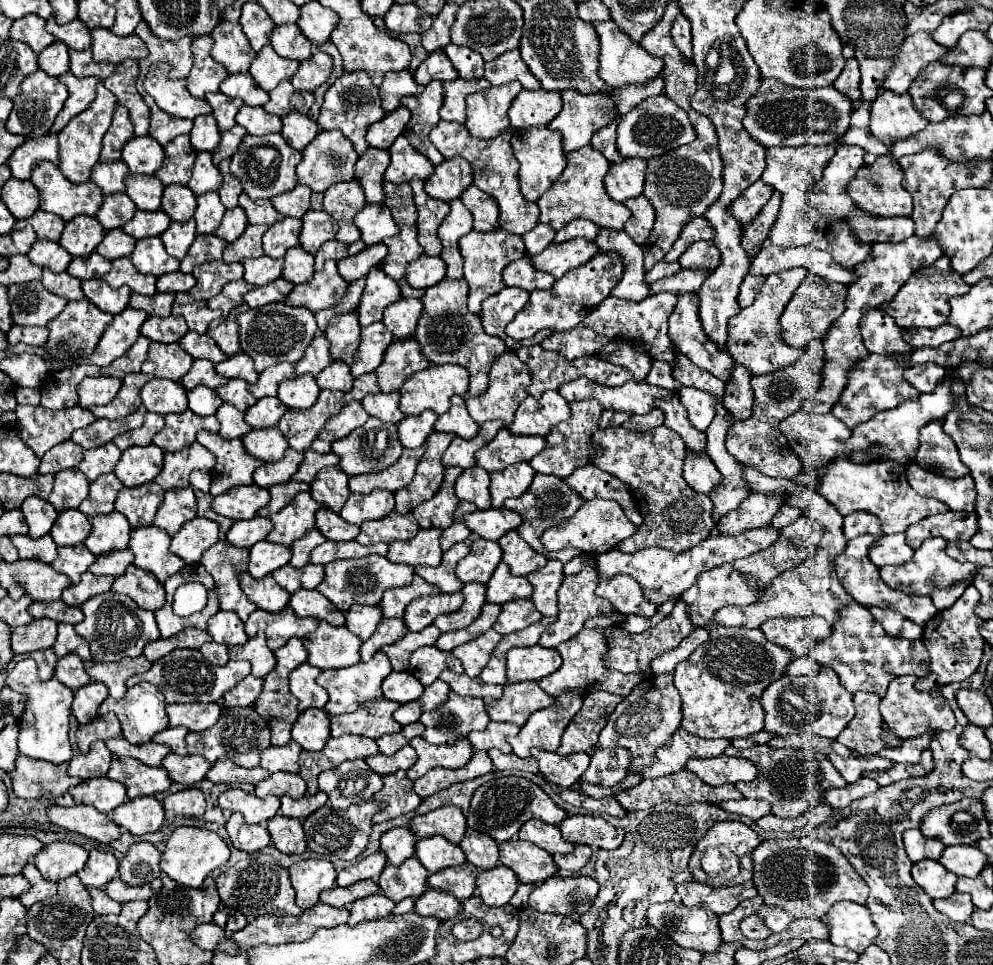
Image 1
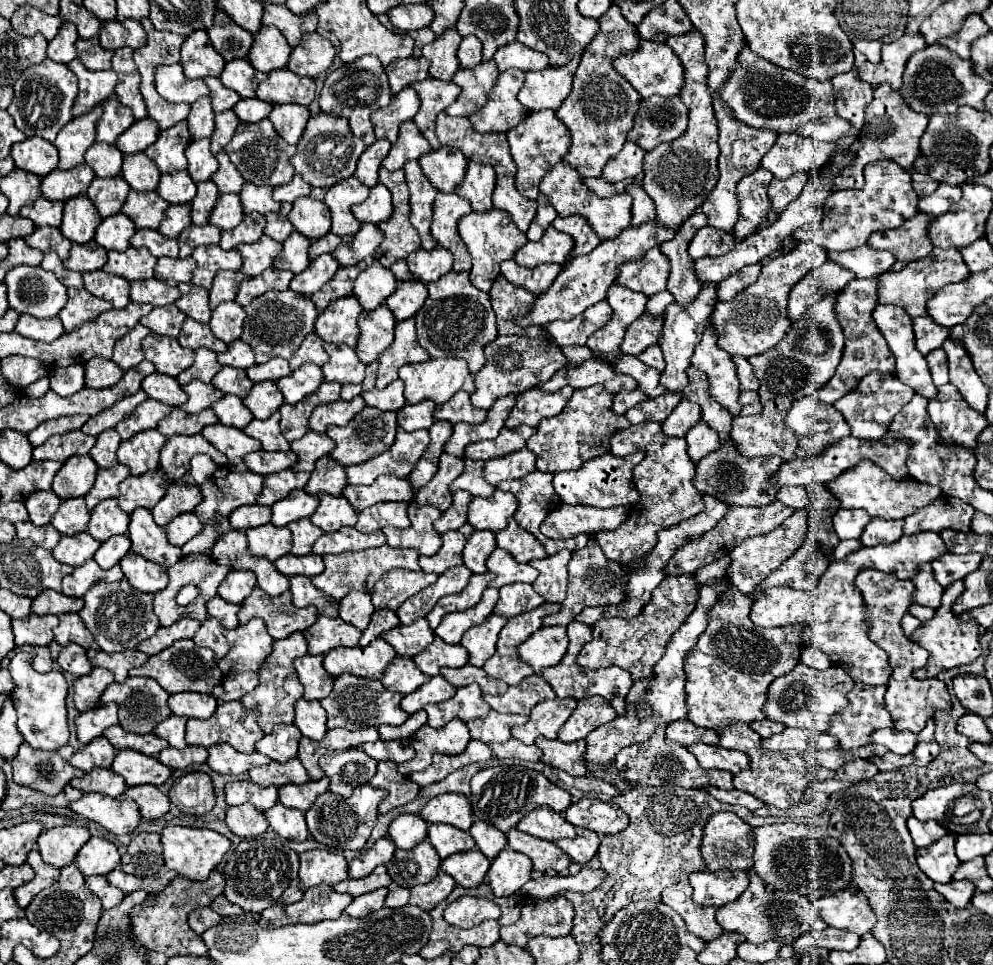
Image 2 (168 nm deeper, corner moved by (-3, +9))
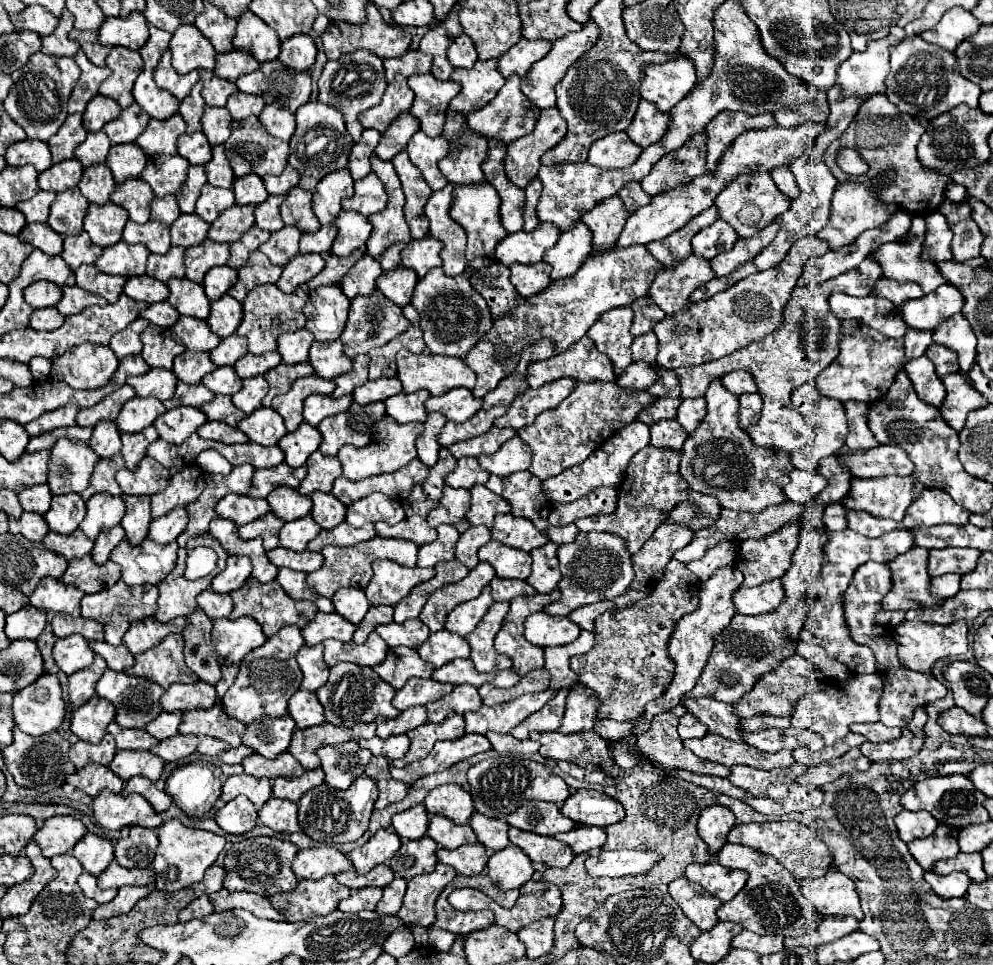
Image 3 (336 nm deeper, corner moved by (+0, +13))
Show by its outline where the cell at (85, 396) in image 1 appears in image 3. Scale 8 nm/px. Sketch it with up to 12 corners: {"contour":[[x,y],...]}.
{"contour":[[83,343],[53,359],[51,379],[75,389],[111,381],[119,359]]}

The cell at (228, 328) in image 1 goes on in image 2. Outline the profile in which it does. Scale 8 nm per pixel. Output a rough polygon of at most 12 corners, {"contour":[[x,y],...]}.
{"contour":[[236,301],[212,311],[210,329],[224,343],[240,339],[244,309]]}

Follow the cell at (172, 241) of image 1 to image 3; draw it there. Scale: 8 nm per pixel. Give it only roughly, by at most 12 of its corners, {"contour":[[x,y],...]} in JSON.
{"contour":[[173,195],[151,201],[151,221],[171,225],[181,215]]}

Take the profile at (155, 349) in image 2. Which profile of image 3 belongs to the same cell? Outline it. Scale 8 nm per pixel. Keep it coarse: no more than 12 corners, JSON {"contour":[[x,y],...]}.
{"contour":[[149,325],[141,333],[141,357],[149,367],[173,369],[185,351],[169,329]]}

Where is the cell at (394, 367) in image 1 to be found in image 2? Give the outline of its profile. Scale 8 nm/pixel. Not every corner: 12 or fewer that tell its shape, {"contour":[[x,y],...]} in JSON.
{"contour":[[414,319],[396,323],[394,343],[378,357],[376,387],[398,379],[406,363],[430,359]]}

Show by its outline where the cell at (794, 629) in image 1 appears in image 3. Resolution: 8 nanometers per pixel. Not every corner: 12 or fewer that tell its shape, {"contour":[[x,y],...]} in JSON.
{"contour":[[779,579],[739,587],[735,607],[741,615],[763,615],[783,603]]}

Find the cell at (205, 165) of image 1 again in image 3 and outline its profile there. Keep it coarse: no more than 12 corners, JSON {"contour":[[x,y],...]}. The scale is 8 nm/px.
{"contour":[[203,133],[181,135],[177,151],[191,165],[211,161]]}

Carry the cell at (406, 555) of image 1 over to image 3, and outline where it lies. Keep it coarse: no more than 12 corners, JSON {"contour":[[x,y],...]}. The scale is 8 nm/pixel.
{"contour":[[423,489],[403,501],[405,519],[397,525],[375,523],[379,537],[397,537],[421,545],[437,539],[427,525],[435,507]]}

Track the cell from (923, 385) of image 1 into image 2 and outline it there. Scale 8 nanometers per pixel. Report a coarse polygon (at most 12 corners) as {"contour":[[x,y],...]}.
{"contour":[[944,349],[926,357],[934,385],[948,383],[948,357]]}

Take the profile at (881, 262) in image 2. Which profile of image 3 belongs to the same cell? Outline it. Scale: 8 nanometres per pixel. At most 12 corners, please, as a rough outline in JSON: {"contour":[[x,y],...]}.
{"contour":[[913,219],[911,239],[885,243],[873,257],[883,275],[915,281],[925,293],[945,283],[921,261],[925,219]]}

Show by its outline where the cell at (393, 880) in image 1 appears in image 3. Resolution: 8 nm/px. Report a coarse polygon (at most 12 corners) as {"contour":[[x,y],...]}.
{"contour":[[407,841],[389,867],[403,879],[431,873],[437,843]]}

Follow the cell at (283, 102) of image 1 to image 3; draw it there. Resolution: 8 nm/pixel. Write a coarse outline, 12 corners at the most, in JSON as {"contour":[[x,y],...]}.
{"contour":[[279,59],[237,79],[243,93],[291,111],[311,95],[311,73]]}

